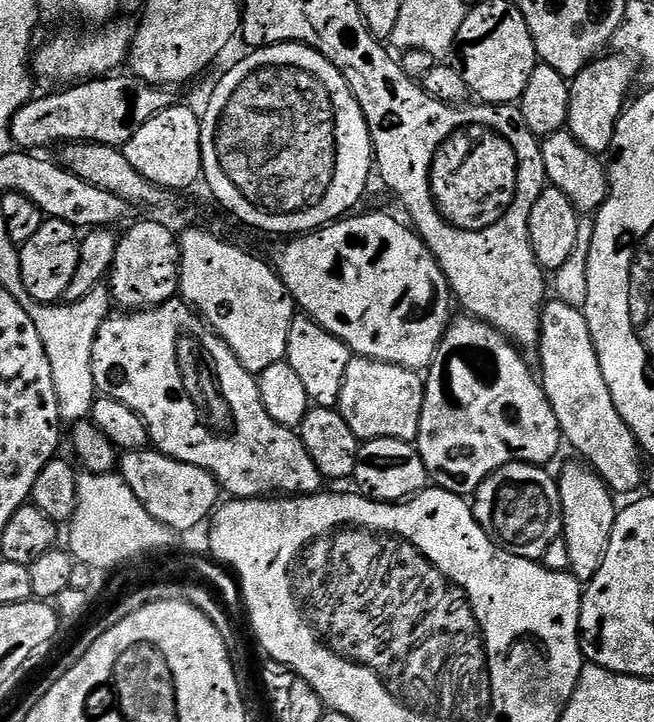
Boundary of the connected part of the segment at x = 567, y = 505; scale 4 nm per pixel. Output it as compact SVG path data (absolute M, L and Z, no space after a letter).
M584 462L576 463L580 464L568 464L558 472L564 519L562 539L566 542L567 552L570 553L568 571L577 580L587 582L594 578L594 574L598 574L598 566L602 566L602 558L606 558L618 504L612 501L614 499L612 489L591 466Z

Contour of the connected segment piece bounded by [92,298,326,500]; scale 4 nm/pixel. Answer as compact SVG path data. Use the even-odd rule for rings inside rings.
M183 299L167 300L165 304L159 304L158 307L143 312L120 310L109 315L98 330L98 338L94 338L94 362L92 365L94 366L94 382L96 383L97 393L101 397L116 399L136 412L148 428L148 435L155 451L166 454L178 462L186 462L190 466L198 466L202 470L206 470L220 483L221 489L229 497L255 500L257 498L272 498L277 494L283 494L285 497L314 496L325 487L324 476L318 470L318 466L314 466L314 458L310 458L310 454L299 435L293 429L274 422L274 418L270 418L270 414L266 414L266 406L262 406L257 377L248 372L242 366L242 362L238 362L234 350L230 350L228 343L219 334L212 331L204 323L204 317L196 309L185 304Z

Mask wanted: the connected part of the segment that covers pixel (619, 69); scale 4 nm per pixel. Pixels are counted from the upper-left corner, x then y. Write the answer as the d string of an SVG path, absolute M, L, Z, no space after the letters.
M620 54L601 55L570 80L570 110L566 130L587 152L604 154L612 147L618 118L629 103L632 68Z

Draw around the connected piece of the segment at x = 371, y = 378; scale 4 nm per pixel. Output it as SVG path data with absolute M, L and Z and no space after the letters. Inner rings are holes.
M353 355L346 366L338 410L362 442L382 438L412 442L420 435L425 383L425 377L415 368Z

